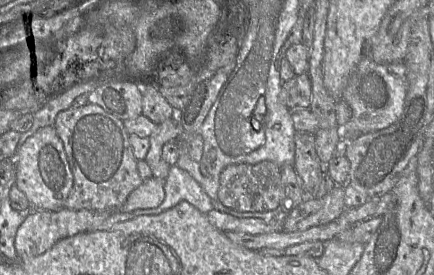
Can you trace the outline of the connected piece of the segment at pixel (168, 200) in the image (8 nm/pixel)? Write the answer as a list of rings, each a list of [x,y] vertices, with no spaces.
[[[170,166],[167,178],[164,180],[165,198],[156,208],[137,209],[133,215],[158,215],[173,208],[181,201],[187,201],[201,213],[206,214],[213,208],[212,199],[201,185],[185,170],[178,166]]]

